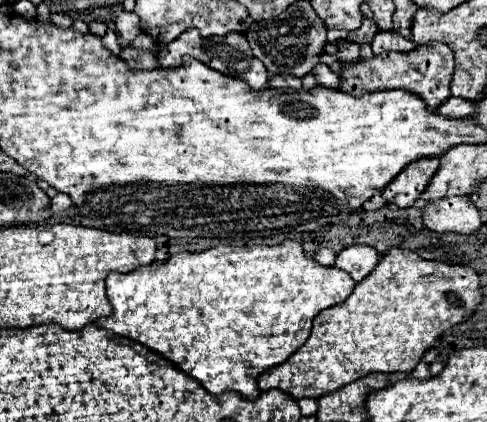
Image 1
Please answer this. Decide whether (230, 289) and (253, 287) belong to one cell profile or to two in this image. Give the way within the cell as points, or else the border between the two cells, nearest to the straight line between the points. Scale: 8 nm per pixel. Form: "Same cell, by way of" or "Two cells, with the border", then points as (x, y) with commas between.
Same cell, by way of (242, 292)

